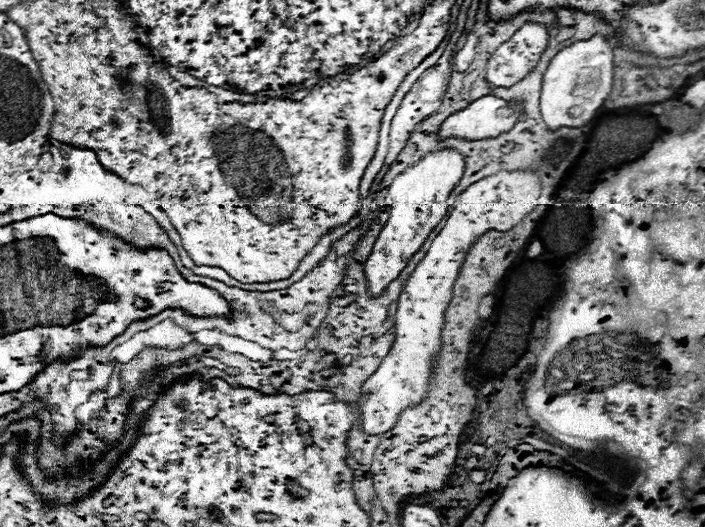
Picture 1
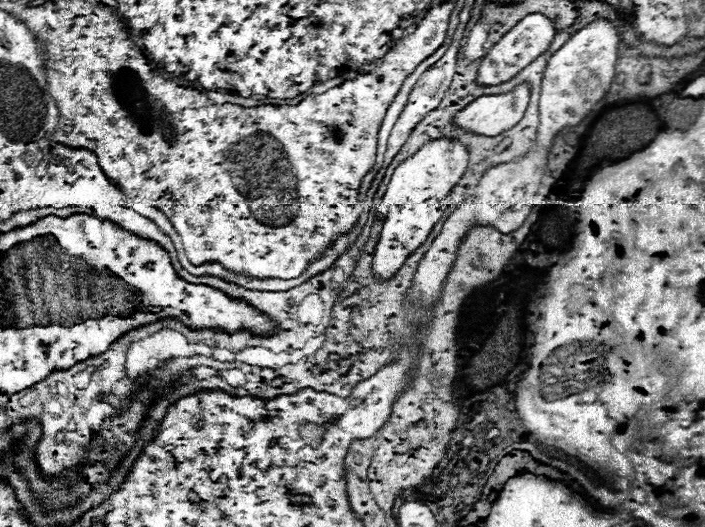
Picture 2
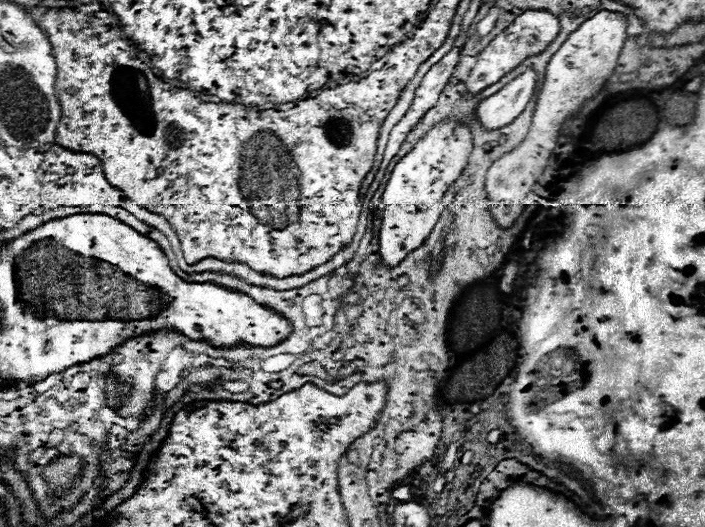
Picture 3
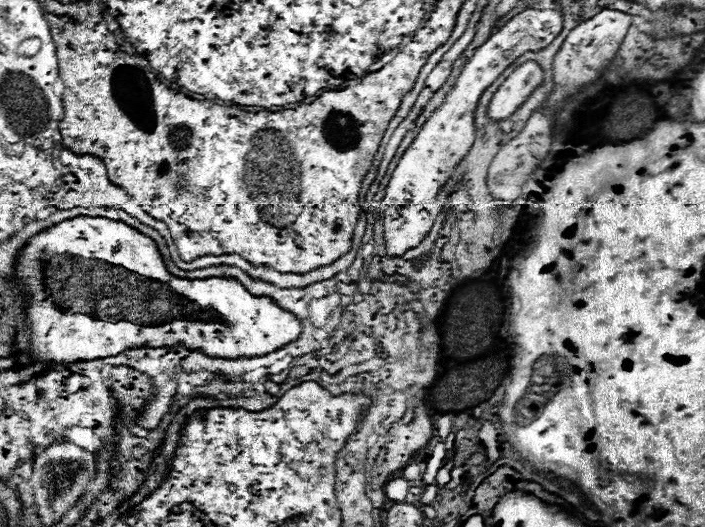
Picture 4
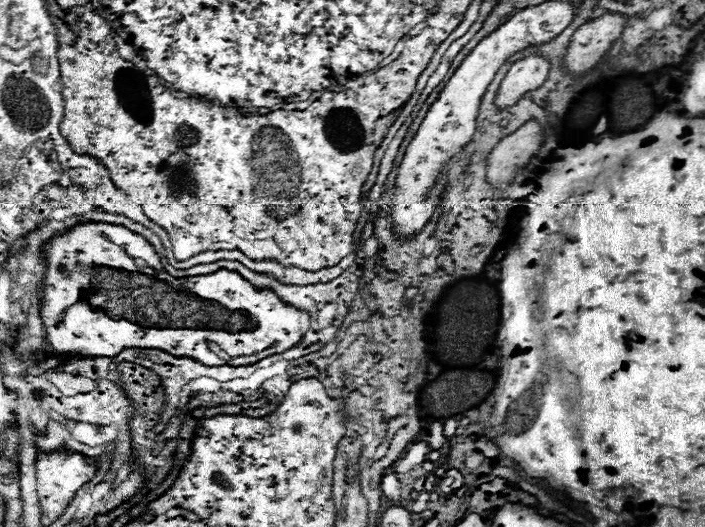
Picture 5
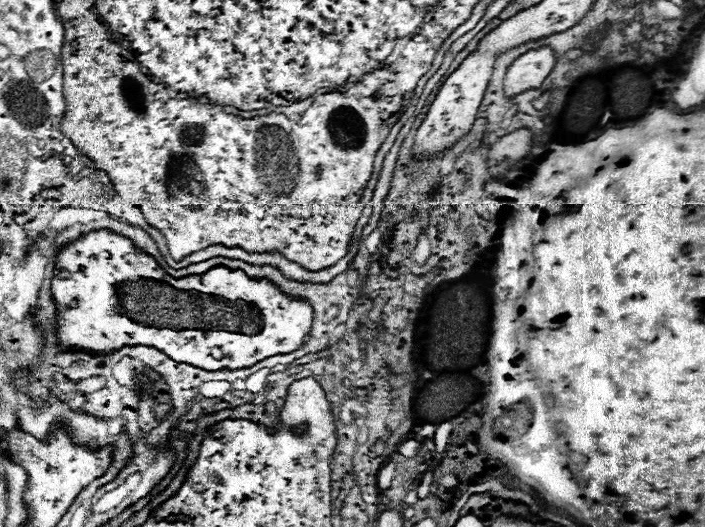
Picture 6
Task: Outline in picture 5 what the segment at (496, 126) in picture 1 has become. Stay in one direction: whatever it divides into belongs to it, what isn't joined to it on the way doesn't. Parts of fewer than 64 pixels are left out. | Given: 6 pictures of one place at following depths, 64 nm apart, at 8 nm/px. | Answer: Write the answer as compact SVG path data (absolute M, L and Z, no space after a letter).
M526 56L512 64L496 96L496 108L506 110L514 106L526 92L536 90L544 84L550 72L550 64L542 56Z

